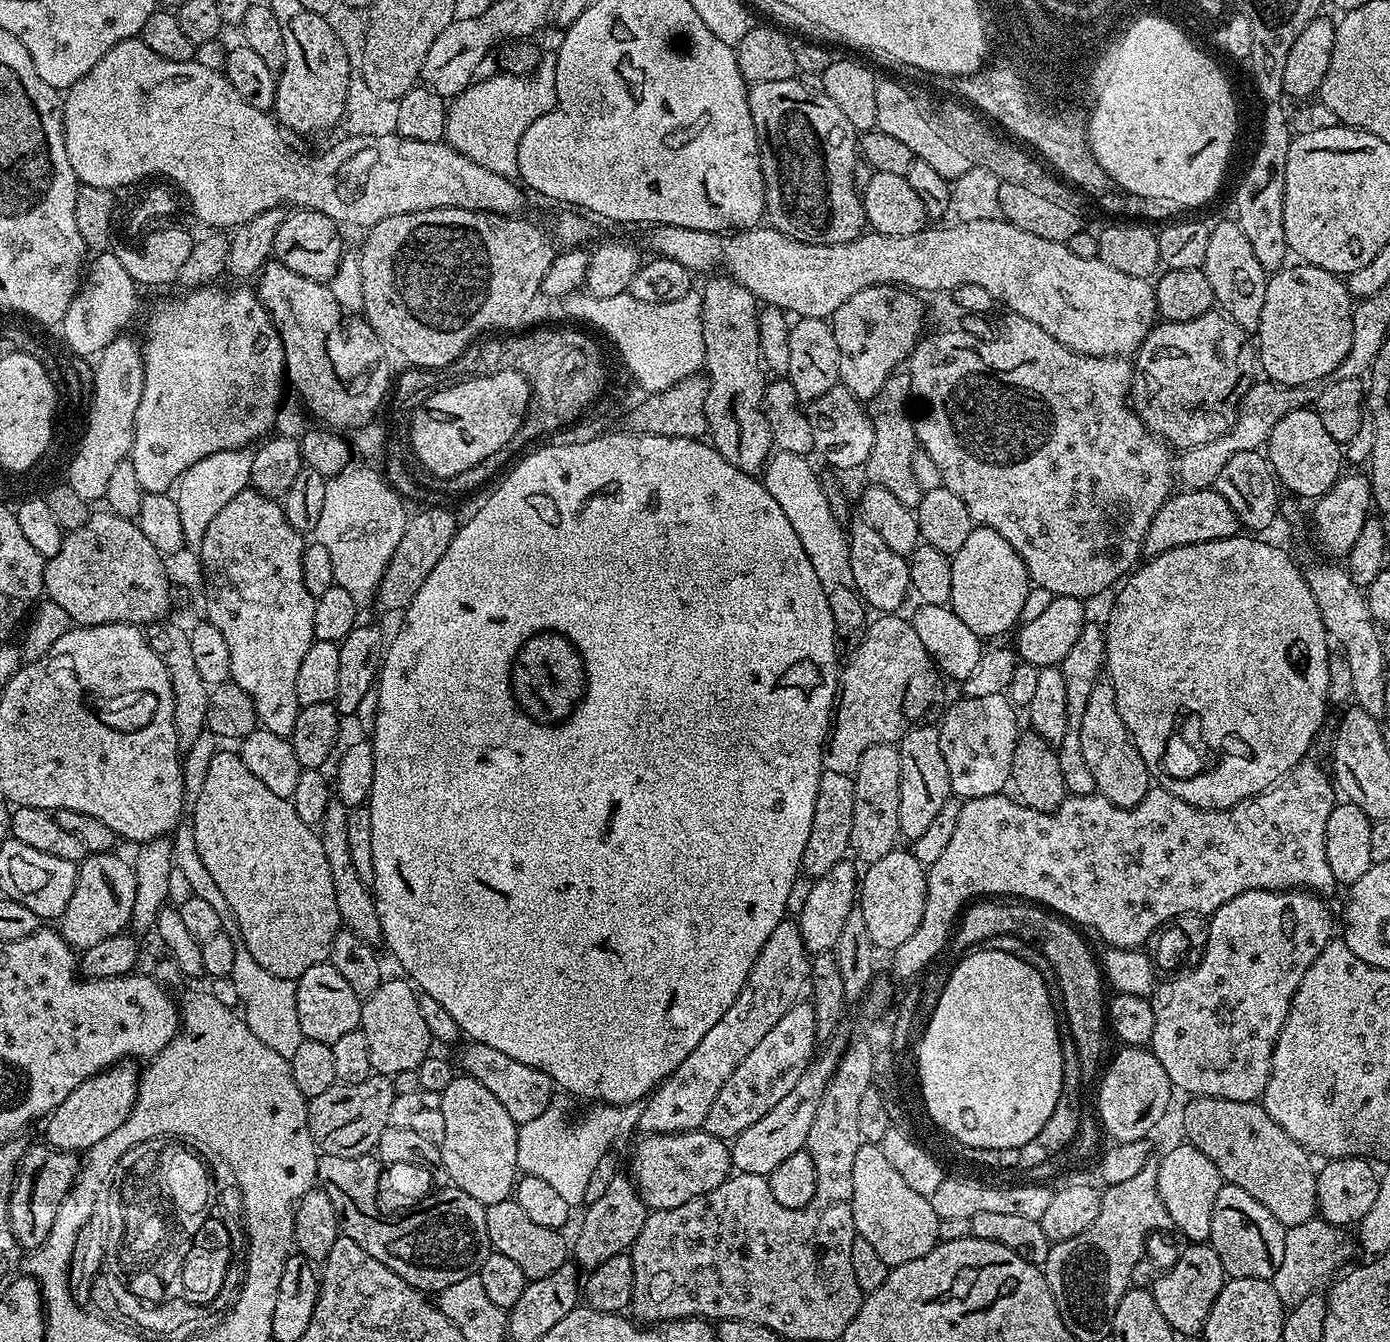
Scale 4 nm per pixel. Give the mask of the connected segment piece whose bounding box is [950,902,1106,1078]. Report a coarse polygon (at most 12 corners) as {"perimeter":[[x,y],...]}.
{"perimeter":[[1028,902],[973,903],[950,944],[1002,934],[1054,966],[1081,1077],[1106,1060],[1097,957],[1069,921]]}

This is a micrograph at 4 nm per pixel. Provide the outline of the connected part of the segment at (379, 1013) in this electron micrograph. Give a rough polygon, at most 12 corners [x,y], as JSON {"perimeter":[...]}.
{"perimeter":[[407,979],[360,1005],[373,1073],[415,1073],[434,1041]]}

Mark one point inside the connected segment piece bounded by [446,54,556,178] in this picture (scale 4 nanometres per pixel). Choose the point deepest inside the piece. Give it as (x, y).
(485, 122)

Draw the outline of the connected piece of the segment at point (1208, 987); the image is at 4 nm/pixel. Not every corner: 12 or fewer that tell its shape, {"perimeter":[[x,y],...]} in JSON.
{"perimeter":[[1250,890],[1157,983],[1150,1051],[1189,1097],[1256,1102],[1323,899]]}

